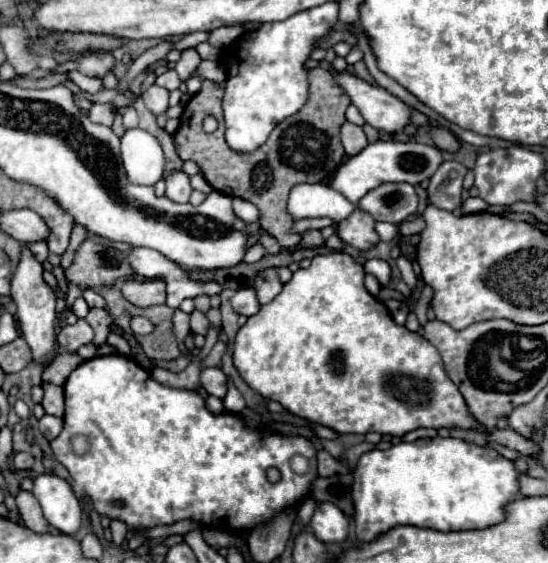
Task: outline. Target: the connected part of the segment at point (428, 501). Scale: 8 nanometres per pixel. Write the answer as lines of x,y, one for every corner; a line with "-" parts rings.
422,438
416,442
400,442
388,450
370,450
360,456
354,468
352,506
356,536
362,542
374,540
398,524
412,524
432,530
480,530
504,520
504,504
518,494
518,474
514,464
494,450
454,440
454,438

